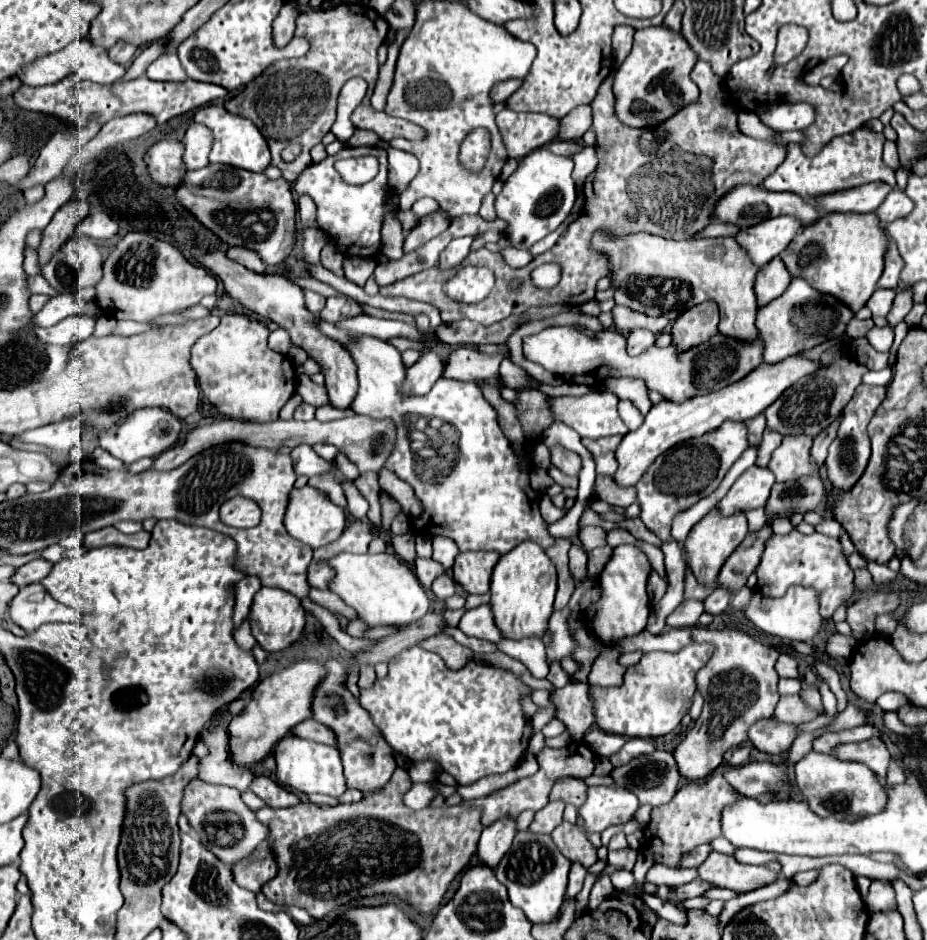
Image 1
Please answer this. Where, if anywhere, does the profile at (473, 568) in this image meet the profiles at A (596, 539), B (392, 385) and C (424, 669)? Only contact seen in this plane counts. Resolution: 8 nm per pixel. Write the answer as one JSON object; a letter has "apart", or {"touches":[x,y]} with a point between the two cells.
{"A":"apart","B":{"touches":[482,550]},"C":"apart"}

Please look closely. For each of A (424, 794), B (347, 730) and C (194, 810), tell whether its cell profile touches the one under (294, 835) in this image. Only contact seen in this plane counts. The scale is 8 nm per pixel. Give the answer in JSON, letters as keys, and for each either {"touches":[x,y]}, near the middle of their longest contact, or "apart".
{"A":{"touches":[410,807]},"B":{"touches":[384,785]},"C":{"touches":[260,843]}}

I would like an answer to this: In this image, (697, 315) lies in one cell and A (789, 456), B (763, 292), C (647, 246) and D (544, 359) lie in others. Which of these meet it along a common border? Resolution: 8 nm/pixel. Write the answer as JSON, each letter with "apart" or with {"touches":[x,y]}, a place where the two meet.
{"A":"apart","B":"apart","C":{"touches":[701,303]},"D":{"touches":[693,344]}}

